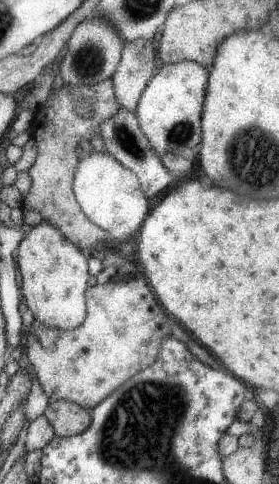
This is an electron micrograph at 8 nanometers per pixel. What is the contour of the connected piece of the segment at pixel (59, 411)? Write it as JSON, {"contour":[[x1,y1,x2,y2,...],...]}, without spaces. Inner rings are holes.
{"contour":[[69,401,50,402,42,415,53,428,54,436,61,438,79,434,90,421,89,410]]}

